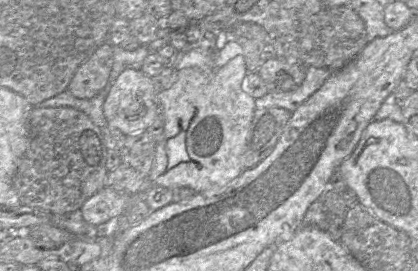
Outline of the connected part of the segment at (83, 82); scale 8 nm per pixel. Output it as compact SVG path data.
M103 42L76 70L68 90L79 99L91 99L106 86L113 66L113 48Z

